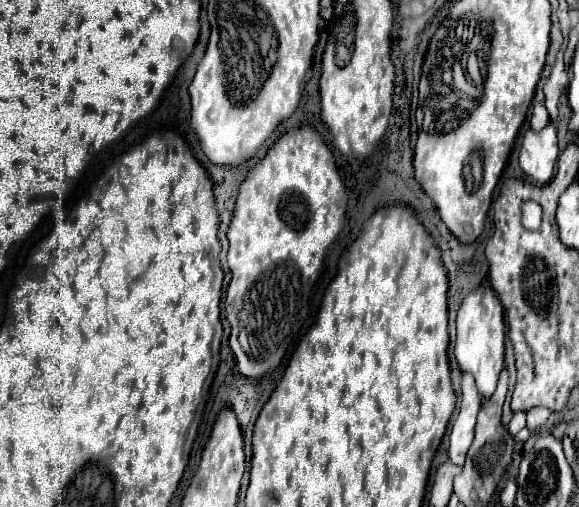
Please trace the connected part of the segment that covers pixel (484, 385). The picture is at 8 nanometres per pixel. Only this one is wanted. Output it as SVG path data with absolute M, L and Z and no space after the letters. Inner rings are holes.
M479 286L471 292L457 314L457 342L455 356L463 372L471 372L477 380L477 388L483 400L491 400L499 374L505 366L505 320L503 306L497 300L495 292L487 286Z

